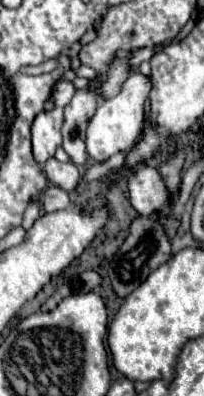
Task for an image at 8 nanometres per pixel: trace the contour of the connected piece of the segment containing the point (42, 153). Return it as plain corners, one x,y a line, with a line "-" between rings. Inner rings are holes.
55,107
53,111
41,111
31,125
33,157
39,165
55,155
55,149
61,145
61,123
63,109

